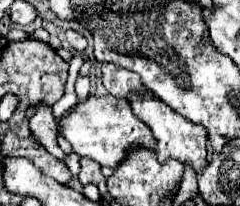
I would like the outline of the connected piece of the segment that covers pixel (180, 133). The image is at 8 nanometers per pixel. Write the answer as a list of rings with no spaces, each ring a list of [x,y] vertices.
[[[131,93],[127,99],[129,99],[133,111],[137,111],[137,117],[141,117],[141,121],[145,121],[151,127],[151,131],[157,139],[157,159],[161,163],[165,163],[169,159],[177,159],[183,165],[191,165],[197,175],[201,175],[205,171],[205,167],[207,167],[207,159],[205,159],[207,133],[205,133],[205,129],[201,129],[201,125],[193,125],[189,119],[181,117],[179,113],[173,113],[173,109],[169,109],[169,105],[165,105],[163,101],[155,99],[149,93]]]

